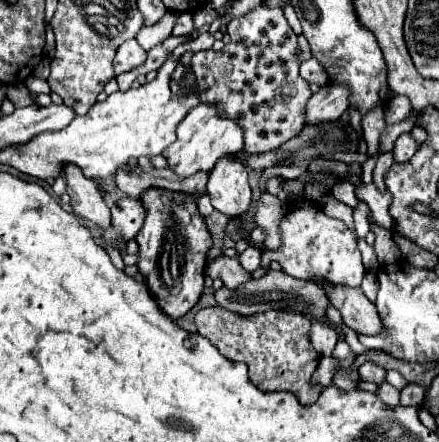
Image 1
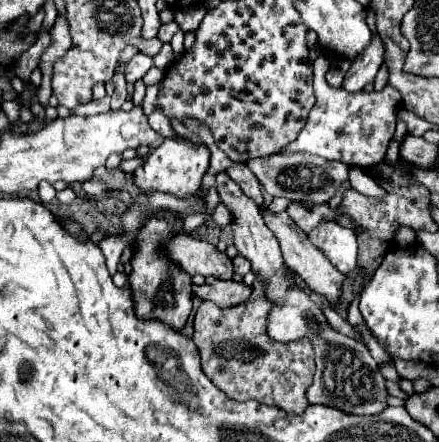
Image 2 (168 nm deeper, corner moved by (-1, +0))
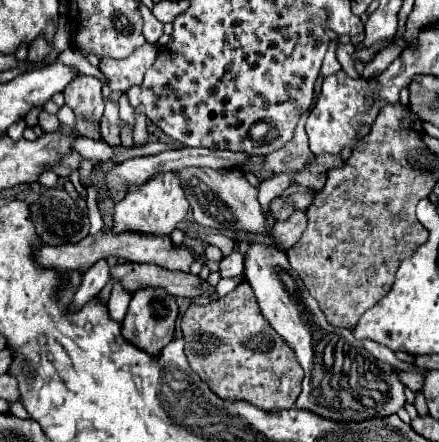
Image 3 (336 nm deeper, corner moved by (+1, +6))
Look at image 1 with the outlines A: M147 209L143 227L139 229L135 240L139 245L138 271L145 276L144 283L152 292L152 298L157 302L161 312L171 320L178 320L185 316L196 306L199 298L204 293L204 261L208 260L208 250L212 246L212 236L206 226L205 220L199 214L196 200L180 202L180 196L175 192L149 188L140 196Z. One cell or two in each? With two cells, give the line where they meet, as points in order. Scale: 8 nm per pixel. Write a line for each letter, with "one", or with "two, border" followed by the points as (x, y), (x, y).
A: one

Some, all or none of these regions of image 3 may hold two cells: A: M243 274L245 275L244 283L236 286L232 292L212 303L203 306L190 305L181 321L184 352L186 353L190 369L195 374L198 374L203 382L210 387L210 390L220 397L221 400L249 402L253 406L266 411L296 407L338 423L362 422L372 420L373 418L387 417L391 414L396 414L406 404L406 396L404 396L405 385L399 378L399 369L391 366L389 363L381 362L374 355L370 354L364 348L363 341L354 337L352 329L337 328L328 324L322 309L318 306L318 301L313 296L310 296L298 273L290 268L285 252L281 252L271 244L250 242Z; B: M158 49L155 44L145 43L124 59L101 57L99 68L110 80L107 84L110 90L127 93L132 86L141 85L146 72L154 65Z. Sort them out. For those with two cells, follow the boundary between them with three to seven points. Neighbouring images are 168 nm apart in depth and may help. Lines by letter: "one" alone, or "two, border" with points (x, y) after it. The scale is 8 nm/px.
A: two, border (244, 282), (251, 288), (261, 315), (292, 350), (302, 370), (295, 406)
B: one

